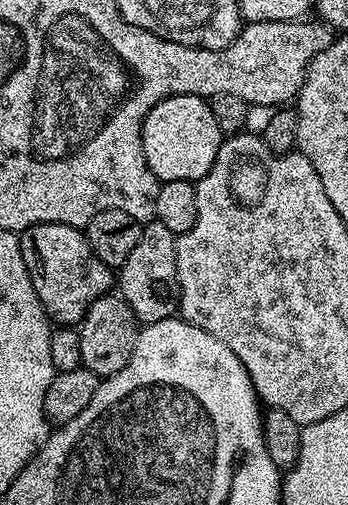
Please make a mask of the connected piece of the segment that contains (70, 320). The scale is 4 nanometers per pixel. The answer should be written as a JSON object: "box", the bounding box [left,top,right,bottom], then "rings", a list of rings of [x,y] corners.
{"box":[18,223,113,325],"rings":[[[39,223],[19,232],[18,238],[22,261],[26,261],[34,293],[38,293],[38,301],[42,301],[49,320],[60,325],[79,324],[88,306],[113,290],[113,268],[98,261],[94,249],[90,249],[87,234],[81,228],[61,223]]]}

